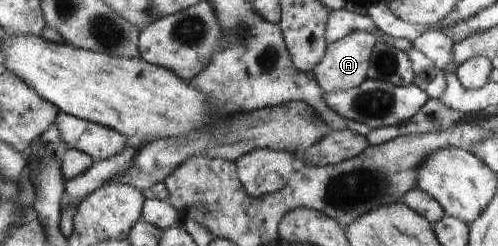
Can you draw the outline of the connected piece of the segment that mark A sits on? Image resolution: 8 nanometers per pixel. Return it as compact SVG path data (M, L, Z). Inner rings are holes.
M362 31L329 45L325 59L313 70L323 92L356 88L369 78L369 64L378 37Z

